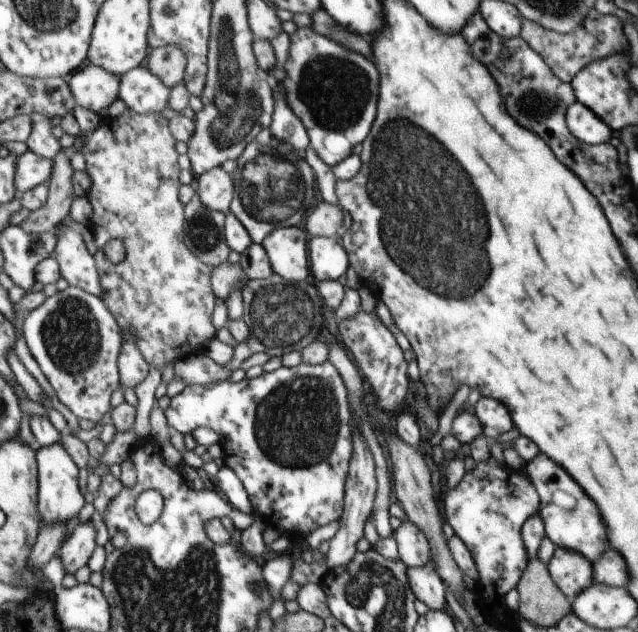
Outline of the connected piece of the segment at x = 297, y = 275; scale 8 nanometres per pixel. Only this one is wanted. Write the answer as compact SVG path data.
M279 227L265 237L272 271L287 281L300 282L309 275L309 245L306 231L300 227Z

